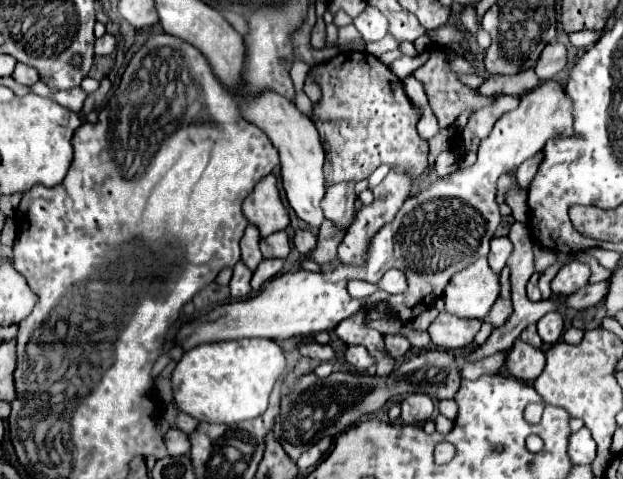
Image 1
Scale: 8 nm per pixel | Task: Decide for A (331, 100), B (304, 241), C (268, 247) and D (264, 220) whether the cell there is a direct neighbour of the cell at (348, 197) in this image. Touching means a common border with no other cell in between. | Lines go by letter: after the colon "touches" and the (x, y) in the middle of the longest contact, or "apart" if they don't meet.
A: touches (341, 182)
B: apart
C: apart
D: apart

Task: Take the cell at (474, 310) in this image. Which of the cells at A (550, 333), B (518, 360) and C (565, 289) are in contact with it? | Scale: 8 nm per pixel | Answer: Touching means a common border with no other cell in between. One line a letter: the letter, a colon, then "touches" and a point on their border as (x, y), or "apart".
A: apart
B: apart
C: apart

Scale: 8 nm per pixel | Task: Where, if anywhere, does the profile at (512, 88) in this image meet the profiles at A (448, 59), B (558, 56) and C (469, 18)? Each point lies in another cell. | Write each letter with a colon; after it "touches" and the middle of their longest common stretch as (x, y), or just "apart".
A: touches (482, 93)
B: touches (536, 75)
C: apart

